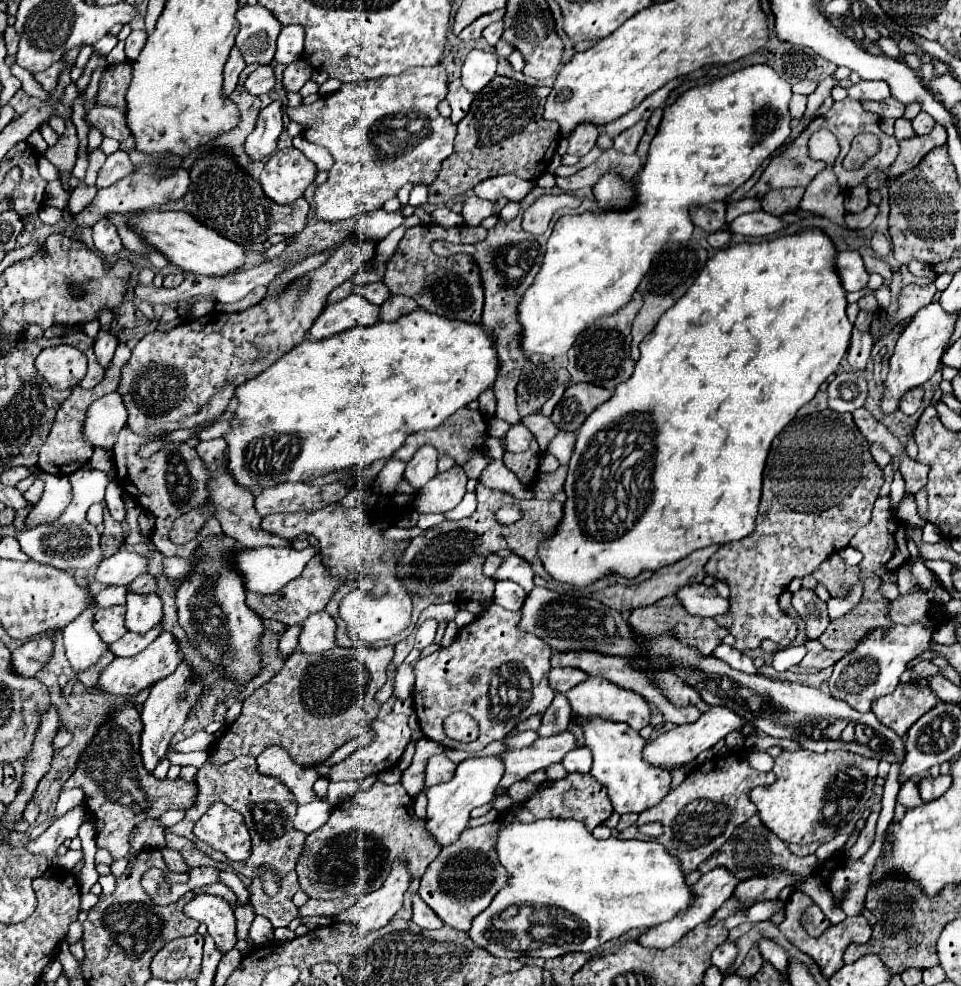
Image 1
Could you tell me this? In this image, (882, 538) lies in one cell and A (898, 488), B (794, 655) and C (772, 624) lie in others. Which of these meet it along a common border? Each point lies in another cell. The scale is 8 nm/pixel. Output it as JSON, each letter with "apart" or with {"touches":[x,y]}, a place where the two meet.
{"A":{"touches":[891,506]},"B":"apart","C":{"touches":[867,524]}}

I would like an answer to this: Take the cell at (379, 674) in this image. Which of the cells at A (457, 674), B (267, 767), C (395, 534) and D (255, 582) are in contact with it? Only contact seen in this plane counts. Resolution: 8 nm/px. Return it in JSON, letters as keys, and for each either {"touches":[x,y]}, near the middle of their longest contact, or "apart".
{"A":"apart","B":{"touches":[287,753]},"C":"apart","D":"apart"}

